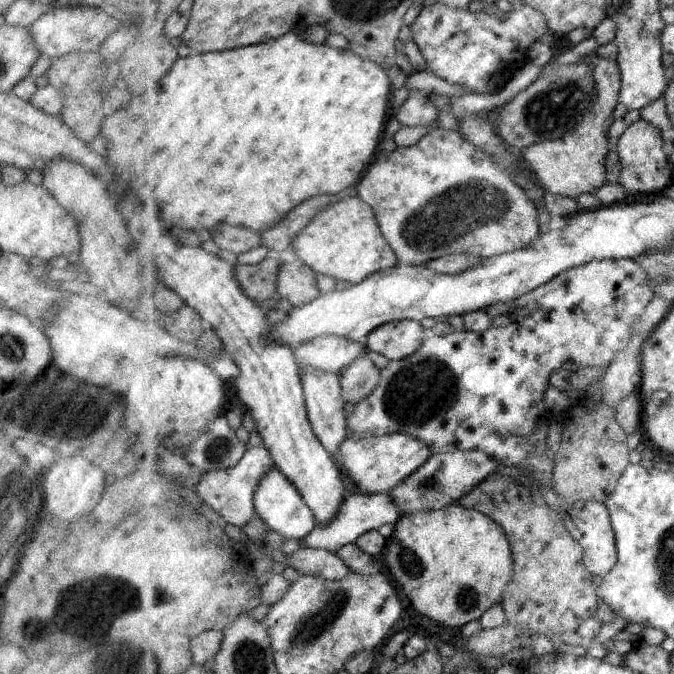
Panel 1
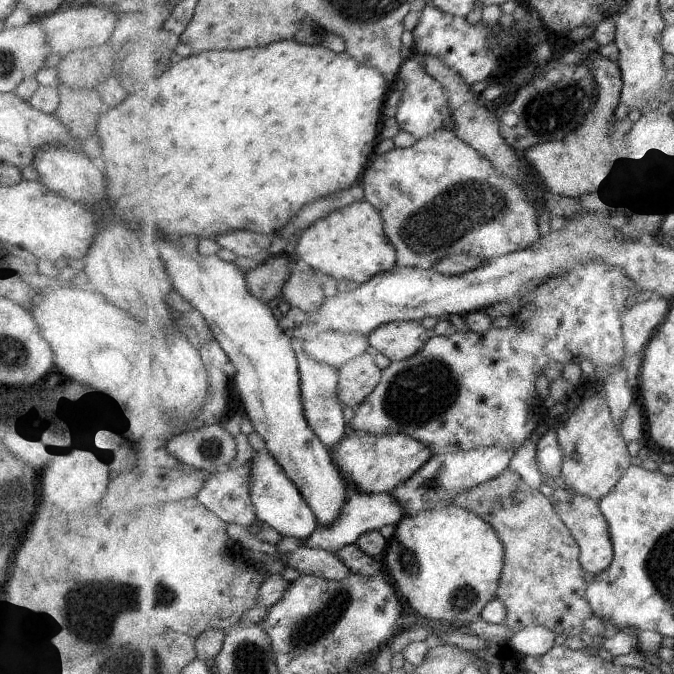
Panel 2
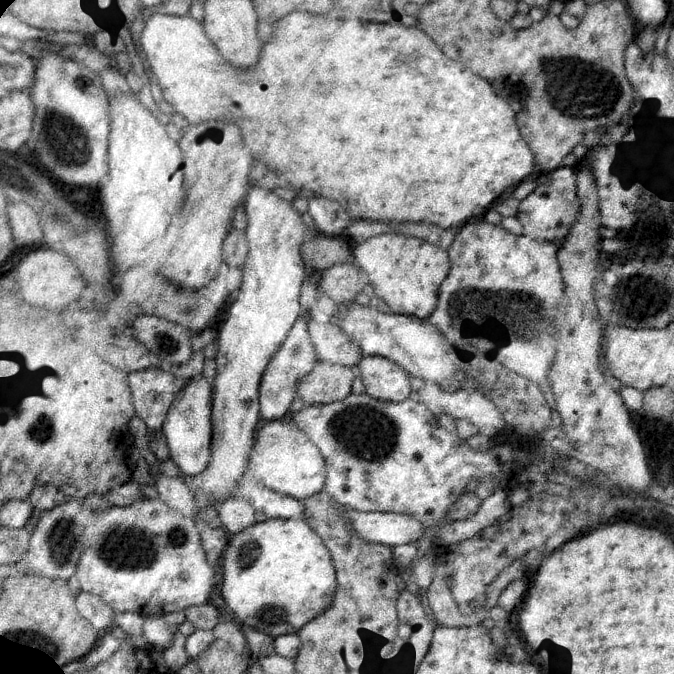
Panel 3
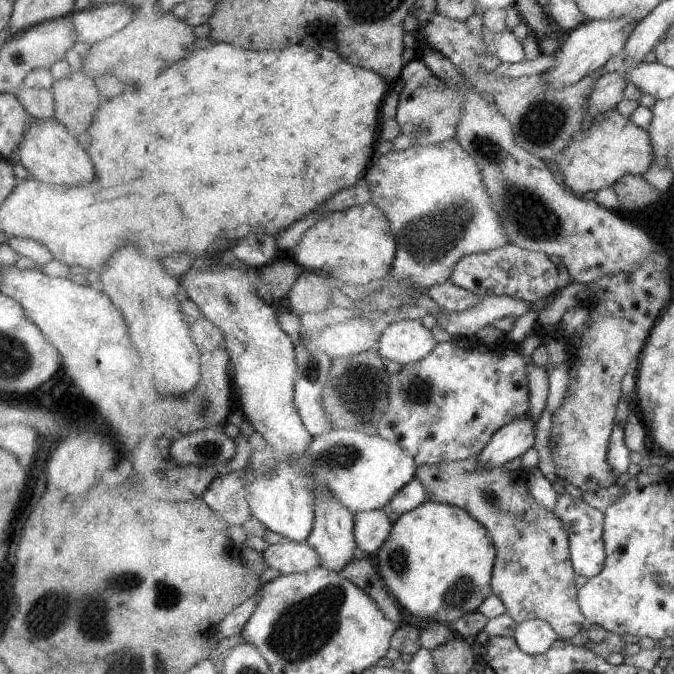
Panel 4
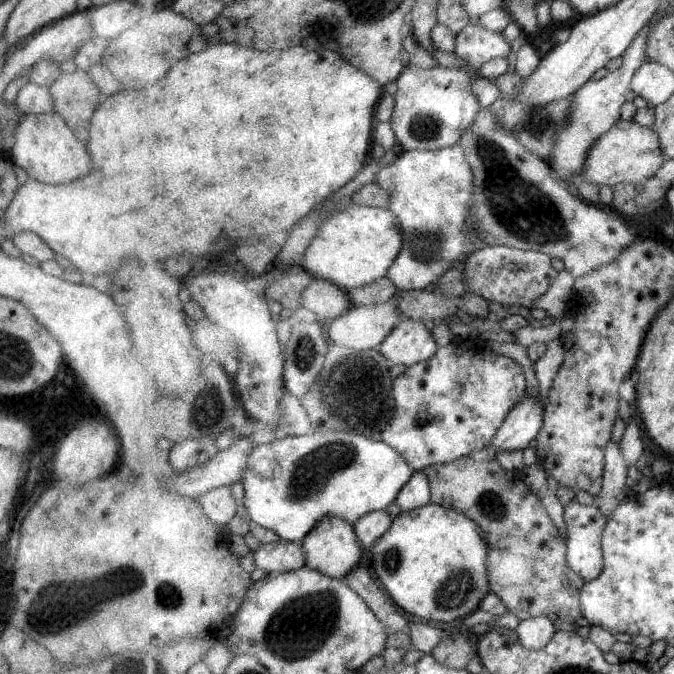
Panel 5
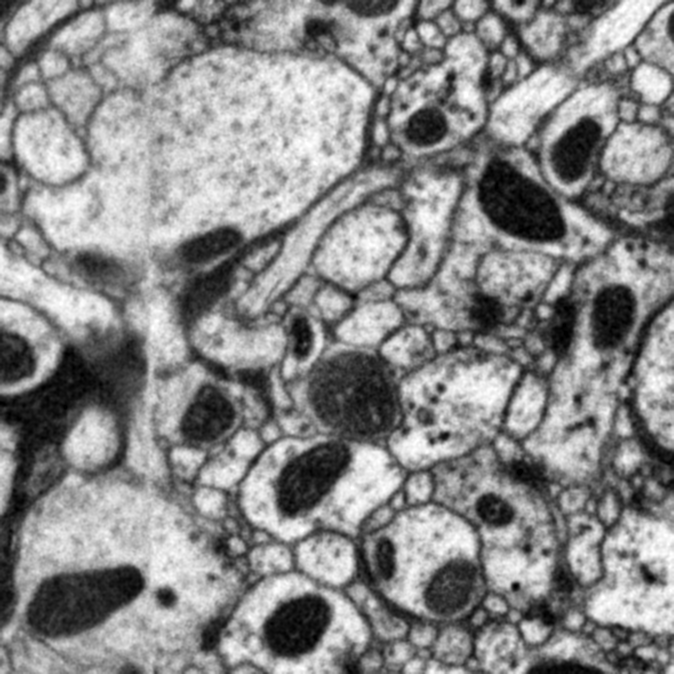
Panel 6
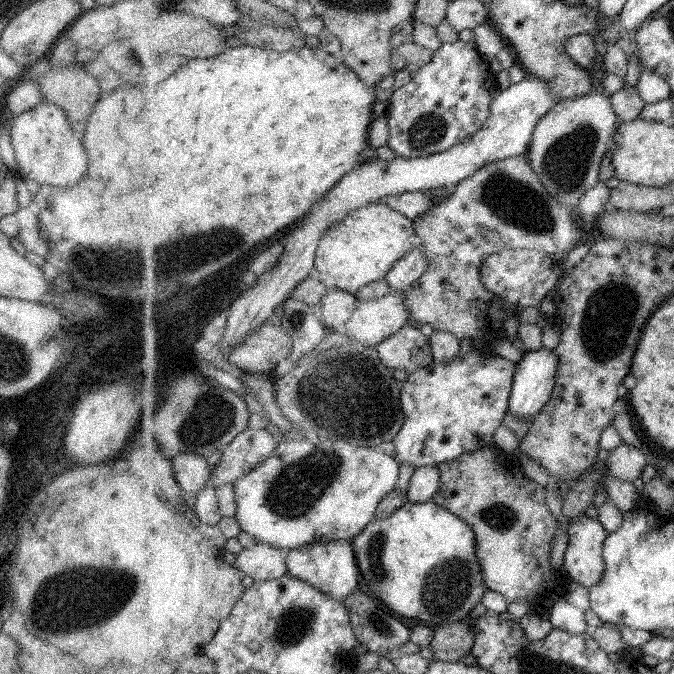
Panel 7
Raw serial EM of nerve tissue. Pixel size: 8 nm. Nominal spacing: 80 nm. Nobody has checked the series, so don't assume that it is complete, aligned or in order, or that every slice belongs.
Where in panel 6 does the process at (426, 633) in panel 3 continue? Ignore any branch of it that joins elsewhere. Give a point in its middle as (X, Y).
(587, 531)

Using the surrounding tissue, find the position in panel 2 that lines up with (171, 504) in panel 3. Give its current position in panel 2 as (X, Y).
(313, 571)

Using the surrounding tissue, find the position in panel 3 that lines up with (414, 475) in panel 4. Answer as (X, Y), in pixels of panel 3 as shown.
(310, 493)

